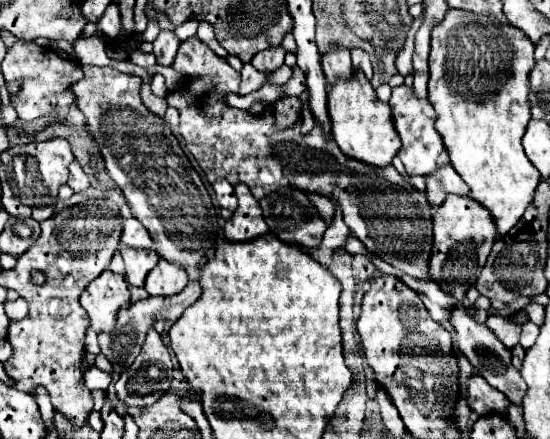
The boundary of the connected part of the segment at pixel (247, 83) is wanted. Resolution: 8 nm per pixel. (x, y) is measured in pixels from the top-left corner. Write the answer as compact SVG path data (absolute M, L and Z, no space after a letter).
M251 63L243 65L241 69L241 83L239 83L239 91L237 95L249 95L253 91L257 91L265 79L269 79L271 75L267 73L261 73L261 71L255 71L255 67L251 67Z

